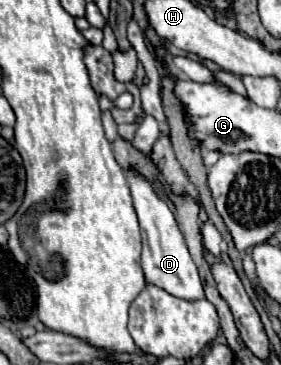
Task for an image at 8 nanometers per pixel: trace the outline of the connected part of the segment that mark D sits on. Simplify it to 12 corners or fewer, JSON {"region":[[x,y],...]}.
{"region":[[127,168],[145,282],[205,298],[173,212]]}

